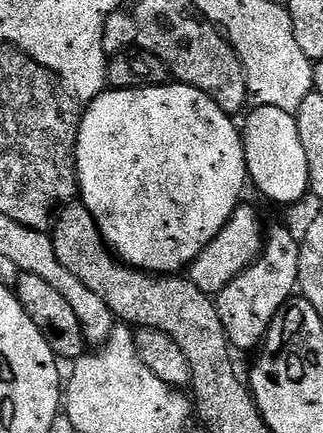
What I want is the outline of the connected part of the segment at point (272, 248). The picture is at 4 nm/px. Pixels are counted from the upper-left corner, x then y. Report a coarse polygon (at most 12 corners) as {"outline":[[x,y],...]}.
{"outline":[[268,232],[216,296],[238,352],[258,348],[299,287],[302,240]]}

